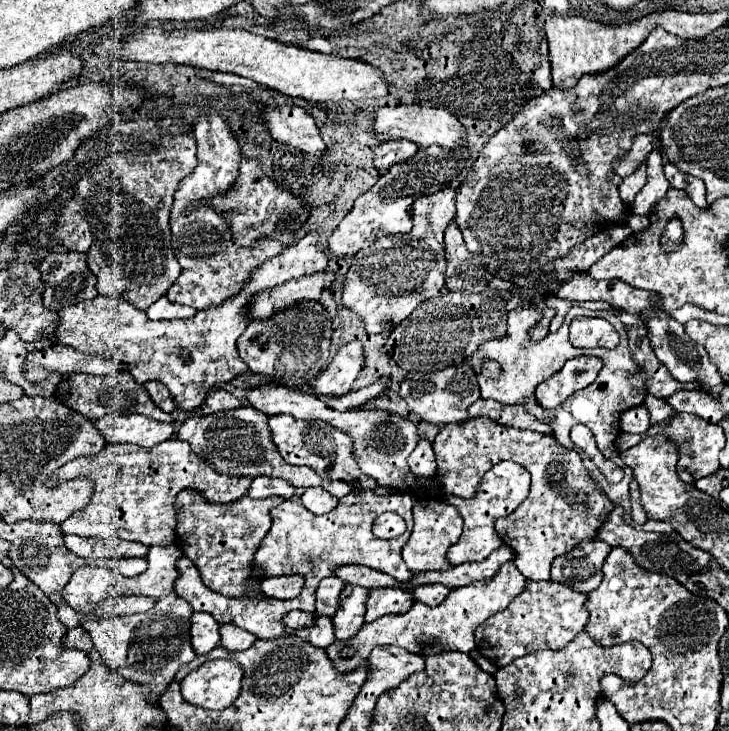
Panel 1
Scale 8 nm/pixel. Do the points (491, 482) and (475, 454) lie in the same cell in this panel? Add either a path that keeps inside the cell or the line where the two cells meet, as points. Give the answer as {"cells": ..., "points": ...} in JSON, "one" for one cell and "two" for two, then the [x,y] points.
{"cells":"two","points":[[454,496],[462,499],[475,497],[482,477],[484,477],[487,471],[503,461],[512,460],[523,465],[530,472],[530,475]]}

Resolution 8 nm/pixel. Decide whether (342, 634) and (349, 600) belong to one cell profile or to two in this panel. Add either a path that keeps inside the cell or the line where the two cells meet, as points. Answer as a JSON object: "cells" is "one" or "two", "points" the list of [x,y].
{"cells":"one","points":[[348,617]]}

